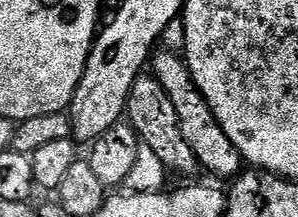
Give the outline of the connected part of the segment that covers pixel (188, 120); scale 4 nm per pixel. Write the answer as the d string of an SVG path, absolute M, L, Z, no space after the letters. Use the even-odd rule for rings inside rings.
M157 49L150 59L150 74L158 80L158 84L162 84L162 88L166 88L174 103L174 110L178 112L182 134L201 167L220 178L235 179L245 169L244 157L238 152L238 148L234 148L234 140L226 136L222 124L218 124L218 116L214 116L206 96L202 96L202 92L194 84L194 76L183 57L174 50Z

